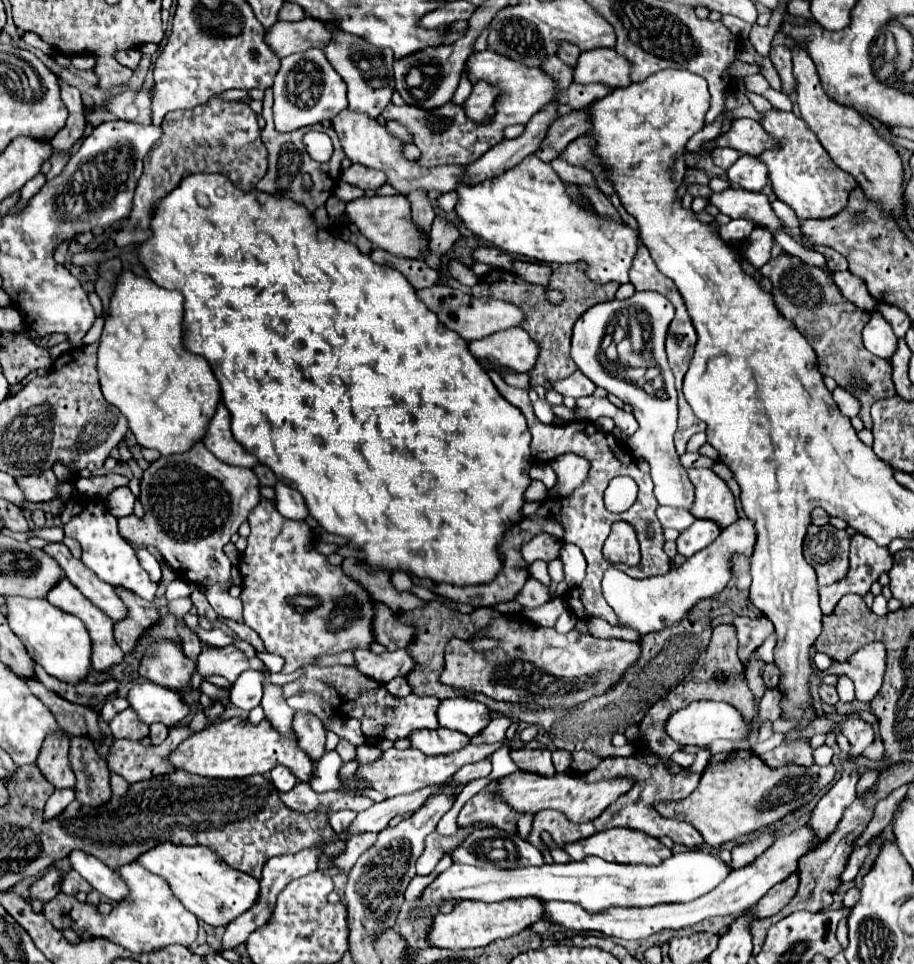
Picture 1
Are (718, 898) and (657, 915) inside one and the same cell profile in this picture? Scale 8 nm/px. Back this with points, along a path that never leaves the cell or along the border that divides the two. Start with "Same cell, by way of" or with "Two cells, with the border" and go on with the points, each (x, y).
Same cell, by way of (687, 909)

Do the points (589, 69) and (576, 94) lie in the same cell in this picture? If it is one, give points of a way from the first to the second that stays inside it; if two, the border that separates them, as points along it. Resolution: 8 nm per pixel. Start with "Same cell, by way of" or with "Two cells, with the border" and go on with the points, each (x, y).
Two cells, with the border (572, 82), (584, 86), (600, 83), (601, 85), (611, 87), (612, 90)

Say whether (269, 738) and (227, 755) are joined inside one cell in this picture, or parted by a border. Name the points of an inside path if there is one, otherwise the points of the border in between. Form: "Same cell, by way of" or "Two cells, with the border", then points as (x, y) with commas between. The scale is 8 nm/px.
Same cell, by way of (248, 745)

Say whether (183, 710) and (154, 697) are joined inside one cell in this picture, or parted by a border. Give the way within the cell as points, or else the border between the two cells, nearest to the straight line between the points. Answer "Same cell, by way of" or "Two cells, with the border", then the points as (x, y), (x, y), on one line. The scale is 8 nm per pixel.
Same cell, by way of (168, 702)

